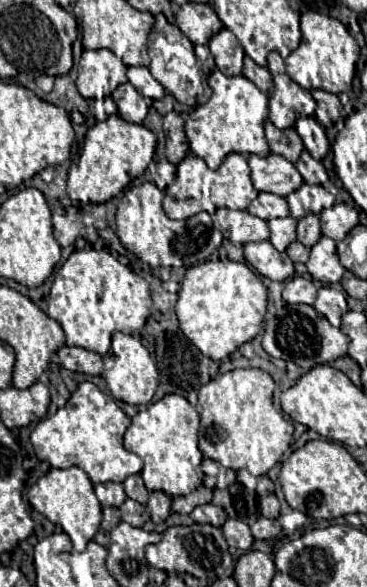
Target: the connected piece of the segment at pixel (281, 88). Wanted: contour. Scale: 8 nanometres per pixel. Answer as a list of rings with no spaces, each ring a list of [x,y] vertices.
[[[277,51],[269,53],[267,69],[273,75],[273,93],[269,97],[269,119],[275,127],[293,127],[299,117],[309,117],[315,111],[315,99],[285,73],[285,63]]]

